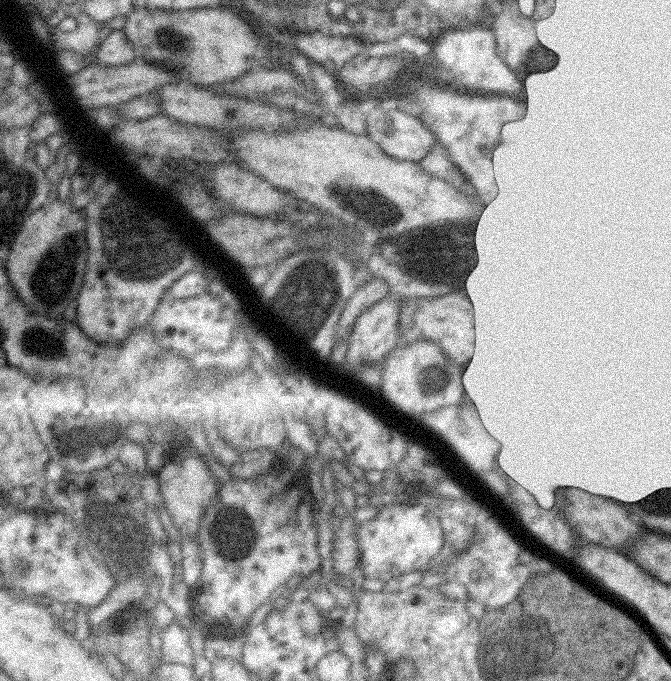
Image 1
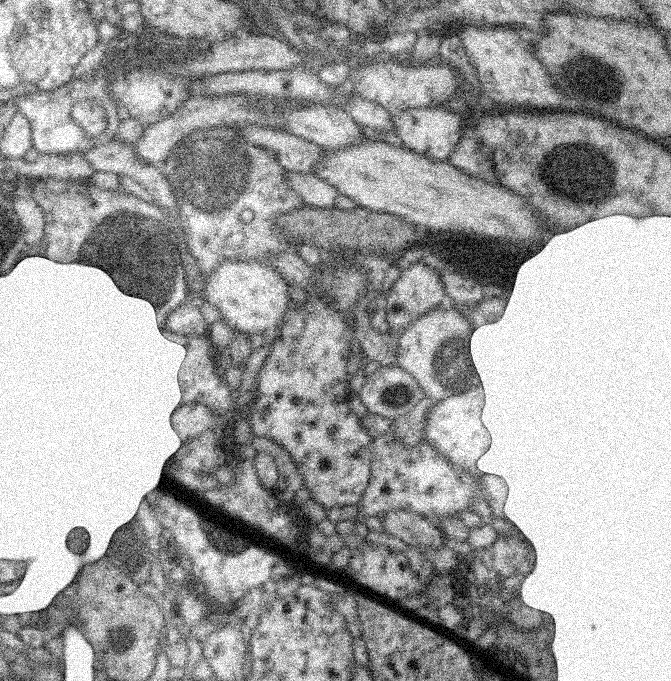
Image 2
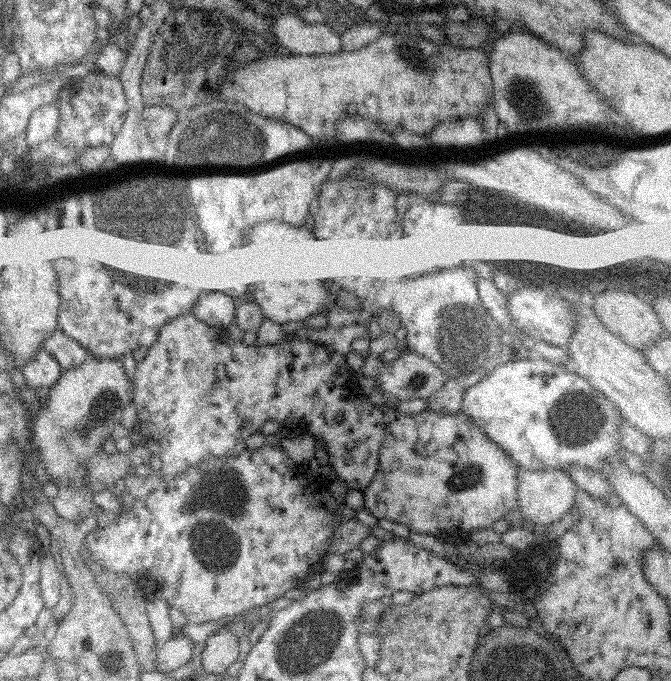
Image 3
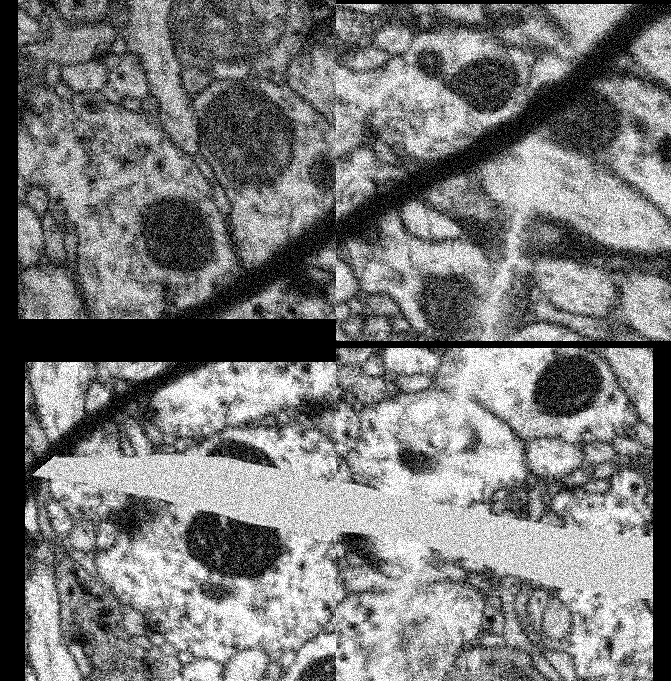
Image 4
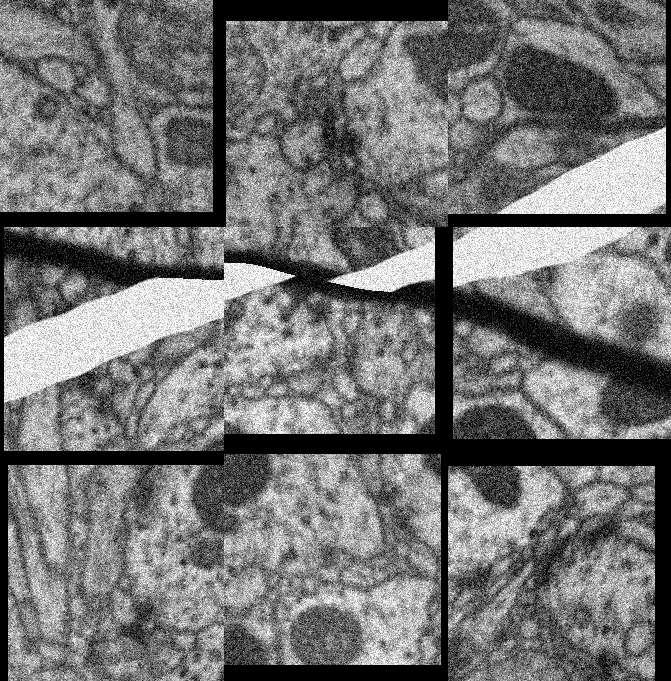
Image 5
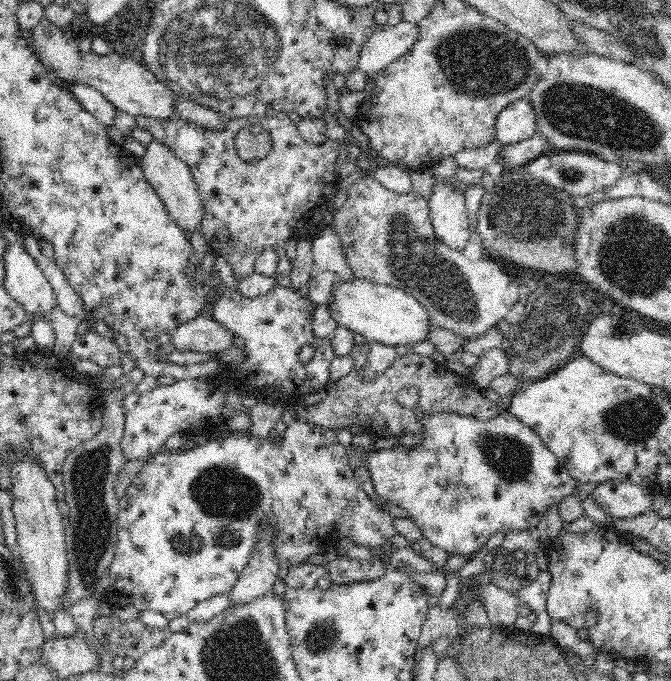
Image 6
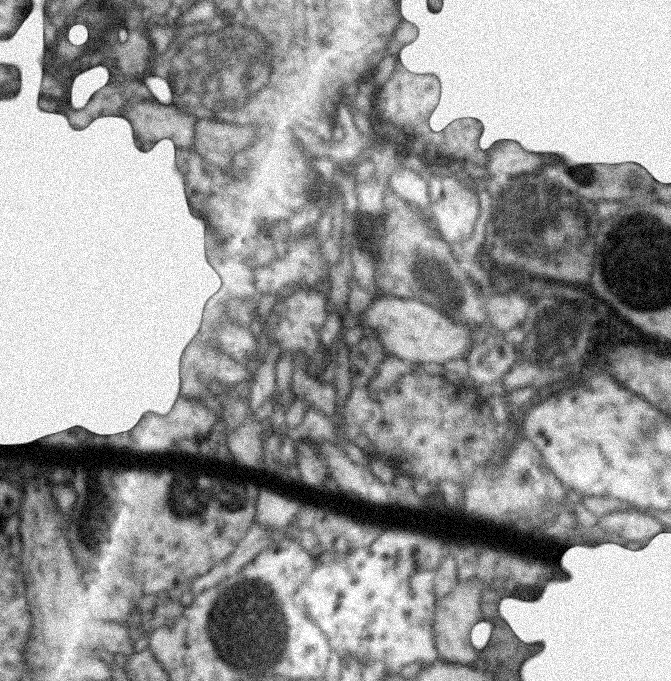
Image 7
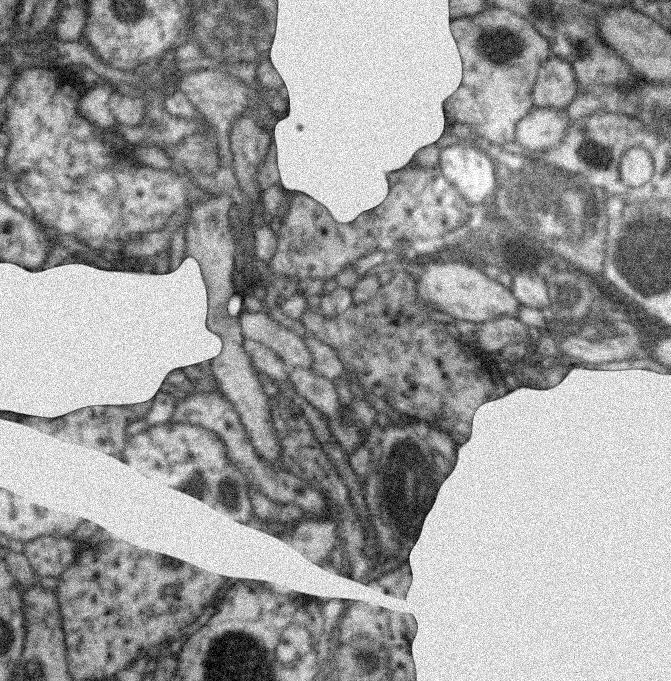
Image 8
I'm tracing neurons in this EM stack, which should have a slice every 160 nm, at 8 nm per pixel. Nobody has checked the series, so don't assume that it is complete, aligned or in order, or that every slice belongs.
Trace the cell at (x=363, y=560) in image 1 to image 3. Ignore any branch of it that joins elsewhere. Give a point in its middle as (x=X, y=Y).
(x=307, y=668)

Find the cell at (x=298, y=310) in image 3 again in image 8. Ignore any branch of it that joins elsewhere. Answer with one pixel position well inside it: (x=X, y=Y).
(x=463, y=291)

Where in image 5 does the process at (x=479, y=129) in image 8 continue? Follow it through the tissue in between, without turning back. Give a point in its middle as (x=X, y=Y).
(x=438, y=67)

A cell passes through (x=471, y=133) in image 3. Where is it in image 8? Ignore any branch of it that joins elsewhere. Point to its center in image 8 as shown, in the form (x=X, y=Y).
(x=557, y=85)

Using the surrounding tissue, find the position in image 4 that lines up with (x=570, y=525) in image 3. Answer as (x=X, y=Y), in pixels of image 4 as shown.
(x=548, y=482)

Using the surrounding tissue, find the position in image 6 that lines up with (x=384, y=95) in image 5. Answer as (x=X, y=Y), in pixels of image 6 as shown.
(x=398, y=84)

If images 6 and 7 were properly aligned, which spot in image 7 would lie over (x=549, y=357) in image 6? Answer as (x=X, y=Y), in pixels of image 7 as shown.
(x=549, y=372)

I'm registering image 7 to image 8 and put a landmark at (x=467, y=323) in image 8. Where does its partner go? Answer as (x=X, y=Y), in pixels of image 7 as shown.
(x=459, y=369)

